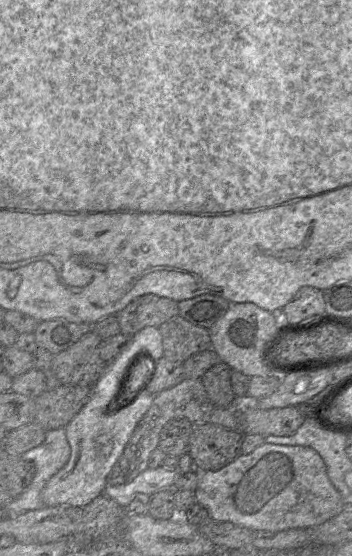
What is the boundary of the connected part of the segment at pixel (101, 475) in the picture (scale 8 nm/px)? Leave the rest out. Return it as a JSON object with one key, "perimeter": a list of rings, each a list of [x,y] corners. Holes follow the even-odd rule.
{"perimeter":[[[148,326],[131,336],[129,345],[116,360],[108,364],[106,372],[92,388],[92,397],[64,428],[71,455],[66,465],[46,483],[42,491],[44,506],[85,507],[104,493],[108,473],[122,454],[138,422],[150,408],[156,394],[145,389],[137,398],[131,395],[145,384],[146,379],[152,375],[153,366],[162,357],[163,345],[159,328]],[[139,375],[145,376],[140,383],[137,382],[137,387],[135,385],[124,388],[125,379],[131,377],[132,385]]]}

